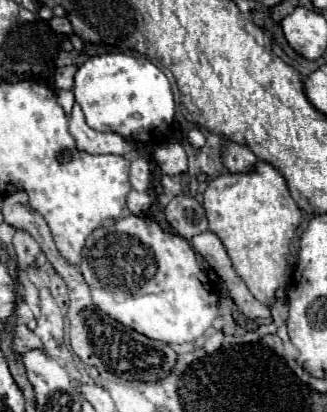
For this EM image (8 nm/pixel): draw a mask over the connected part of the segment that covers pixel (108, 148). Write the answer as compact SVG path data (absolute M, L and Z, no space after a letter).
M79 104L73 106L69 130L77 142L77 148L89 154L121 154L123 156L133 150L133 146L123 136L113 132L97 132L89 128Z

